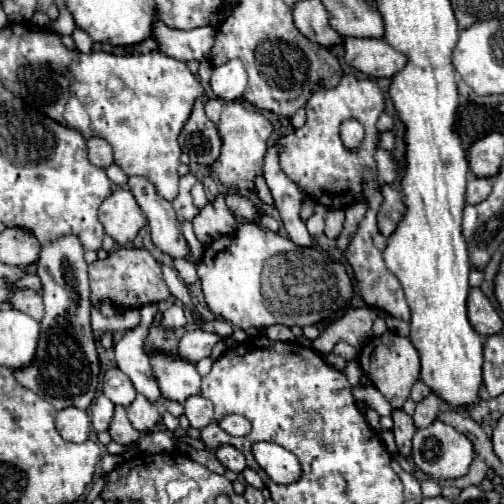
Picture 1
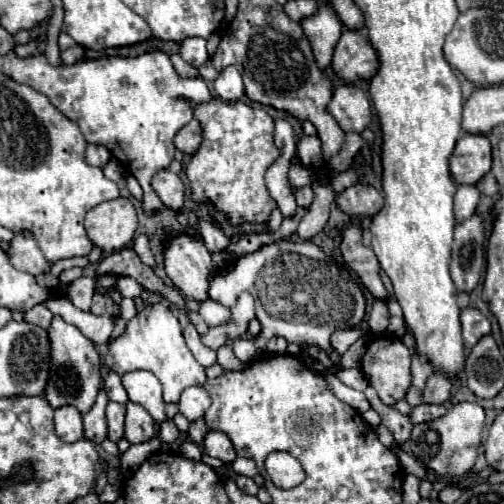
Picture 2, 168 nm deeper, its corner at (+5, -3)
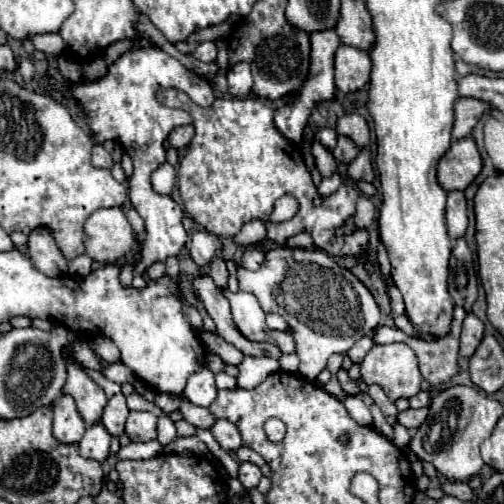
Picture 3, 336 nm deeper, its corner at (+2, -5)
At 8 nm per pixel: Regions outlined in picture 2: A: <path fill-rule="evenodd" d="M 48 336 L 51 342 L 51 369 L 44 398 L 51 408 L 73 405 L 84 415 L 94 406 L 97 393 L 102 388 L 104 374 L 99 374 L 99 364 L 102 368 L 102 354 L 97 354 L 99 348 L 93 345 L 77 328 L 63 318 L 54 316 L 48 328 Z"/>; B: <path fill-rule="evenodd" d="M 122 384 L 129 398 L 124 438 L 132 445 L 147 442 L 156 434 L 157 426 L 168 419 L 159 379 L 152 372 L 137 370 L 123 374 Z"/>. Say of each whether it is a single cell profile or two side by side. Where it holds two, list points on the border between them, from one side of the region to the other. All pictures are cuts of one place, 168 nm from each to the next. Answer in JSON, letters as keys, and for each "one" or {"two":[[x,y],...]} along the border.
{"A":"one","B":{"two":[[129,401],[138,403],[151,416],[156,426]]}}

